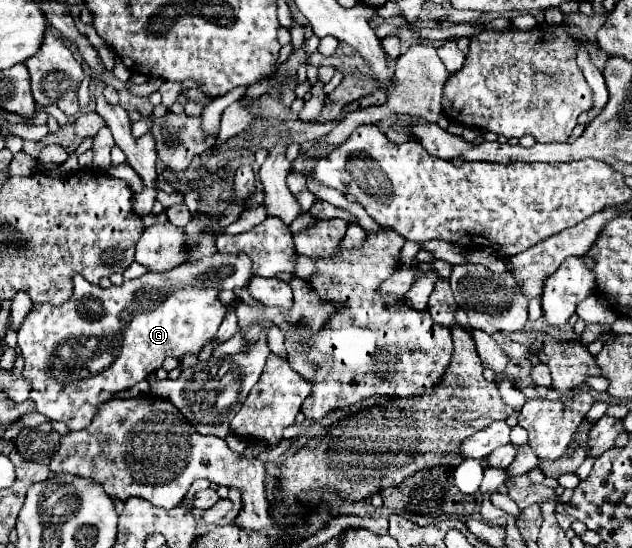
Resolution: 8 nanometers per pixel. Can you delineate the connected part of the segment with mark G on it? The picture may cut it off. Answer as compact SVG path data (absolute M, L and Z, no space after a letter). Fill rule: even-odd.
M214 253L212 257L184 263L166 273L146 273L138 279L124 279L120 287L112 285L108 289L88 283L82 275L74 275L74 291L66 303L62 303L60 307L54 307L50 303L34 305L18 329L18 349L24 357L24 373L32 381L30 399L36 403L38 413L46 415L52 421L64 421L70 431L84 429L92 421L100 403L110 401L114 393L130 389L138 381L158 371L166 357L180 359L186 353L200 353L202 345L216 335L220 323L228 313L228 310L220 310L218 293L222 289L242 289L250 283L252 277L252 261L250 257L246 257L246 253ZM94 337L110 337L110 345L118 347L118 357L108 369L100 373L90 373L86 369L62 369L60 373L56 373L52 369L52 355L60 345L72 345L72 351L76 353L76 345L86 345L86 341Z

